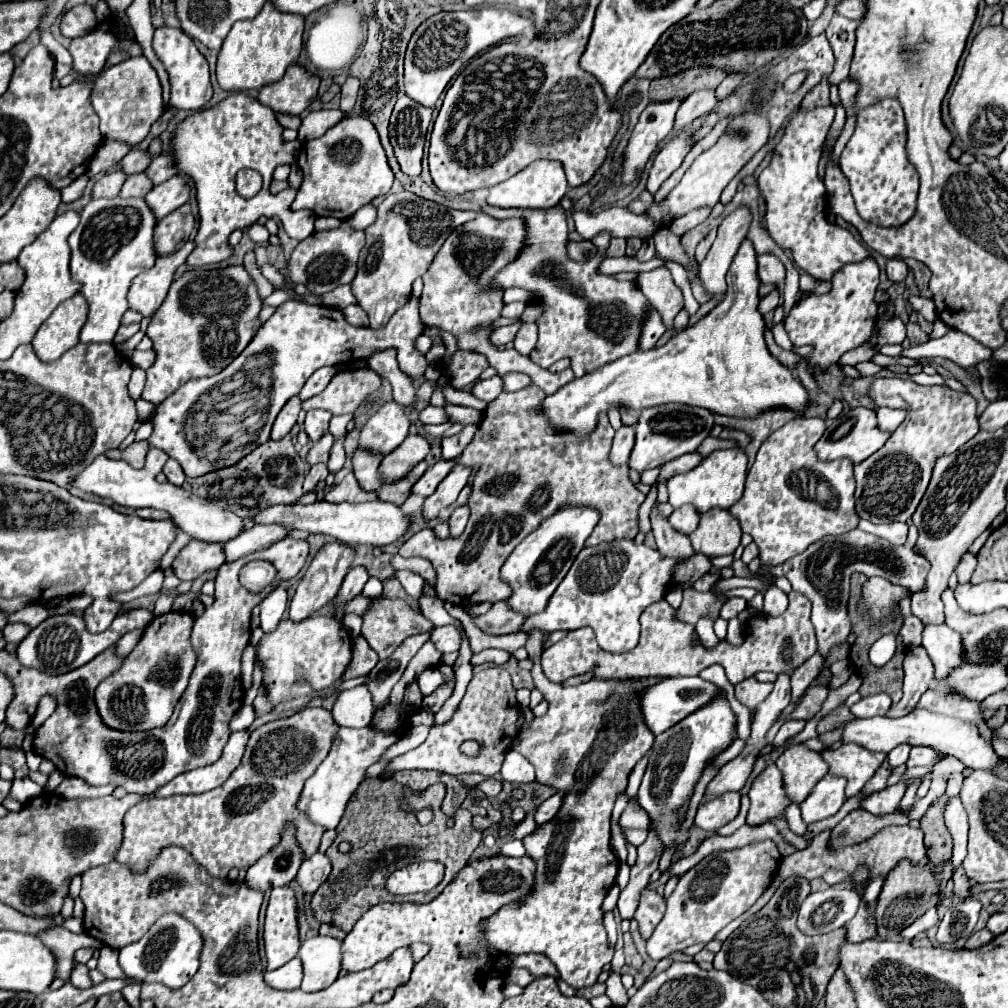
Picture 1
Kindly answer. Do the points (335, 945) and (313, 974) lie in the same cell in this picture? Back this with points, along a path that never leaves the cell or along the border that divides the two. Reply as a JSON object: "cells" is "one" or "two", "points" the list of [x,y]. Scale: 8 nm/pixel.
{"cells":"one","points":[[322,960]]}

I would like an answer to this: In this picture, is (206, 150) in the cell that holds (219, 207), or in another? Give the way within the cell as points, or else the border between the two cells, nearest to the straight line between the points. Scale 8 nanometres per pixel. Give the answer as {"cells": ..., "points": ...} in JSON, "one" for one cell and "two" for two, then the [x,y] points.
{"cells":"one","points":[[216,207]]}

